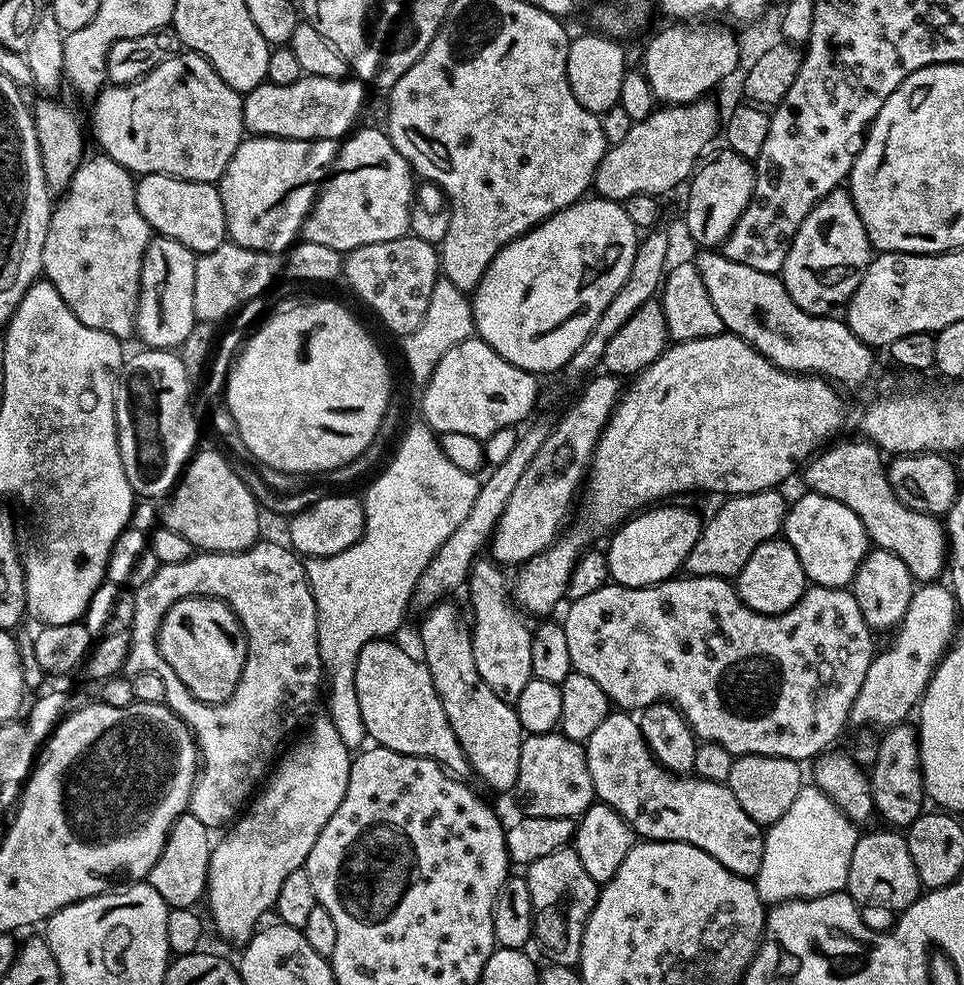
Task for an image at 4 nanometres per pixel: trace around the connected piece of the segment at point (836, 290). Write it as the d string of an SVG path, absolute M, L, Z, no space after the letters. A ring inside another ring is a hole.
M843 187L836 188L822 197L814 206L814 210L810 210L810 214L806 214L798 234L794 234L794 242L786 254L786 262L782 269L784 288L790 294L790 298L794 298L794 302L802 306L802 310L806 310L811 316L827 316L835 313L837 311L835 308L839 304L840 307L847 305L854 290L858 290L858 282L862 282L862 274L866 274L873 255L873 246L868 240L862 218L858 218L852 193Z

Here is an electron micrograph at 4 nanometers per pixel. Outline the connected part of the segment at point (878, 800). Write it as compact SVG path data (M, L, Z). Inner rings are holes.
M905 722L880 736L878 762L870 769L873 809L896 830L907 830L926 808L924 779L920 769L920 737L915 727Z

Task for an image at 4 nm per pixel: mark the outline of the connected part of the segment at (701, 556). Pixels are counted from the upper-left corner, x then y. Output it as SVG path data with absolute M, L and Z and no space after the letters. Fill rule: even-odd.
M767 488L761 492L727 497L723 501L725 504L709 520L707 517L706 523L701 527L698 542L694 546L694 550L690 550L683 571L689 576L722 576L725 578L739 576L742 566L746 566L746 562L750 562L750 554L754 554L754 550L758 550L758 546L762 546L762 542L775 540L781 535L784 515L788 513L790 507L789 501L787 499L784 501L782 493L783 491L775 488Z

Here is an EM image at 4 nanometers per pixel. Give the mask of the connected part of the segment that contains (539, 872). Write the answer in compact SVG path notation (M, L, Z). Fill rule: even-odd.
M575 847L559 848L554 854L546 854L546 858L538 858L527 865L526 879L530 886L530 902L532 903L532 930L535 939L540 939L542 947L548 951L548 960L553 964L561 964L563 968L579 965L582 938L586 930L586 922L596 905L598 886L578 858Z

